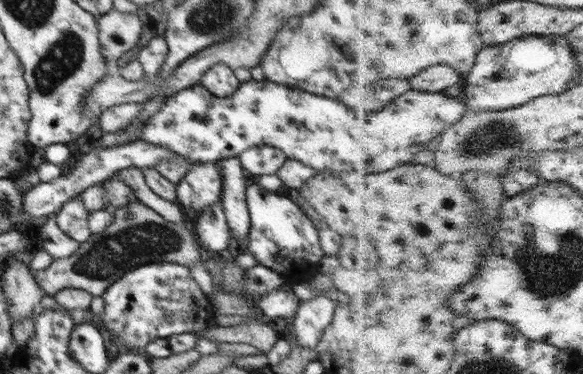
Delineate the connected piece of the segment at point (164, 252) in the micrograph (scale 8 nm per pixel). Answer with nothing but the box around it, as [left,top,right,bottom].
[33,200,205,297]

